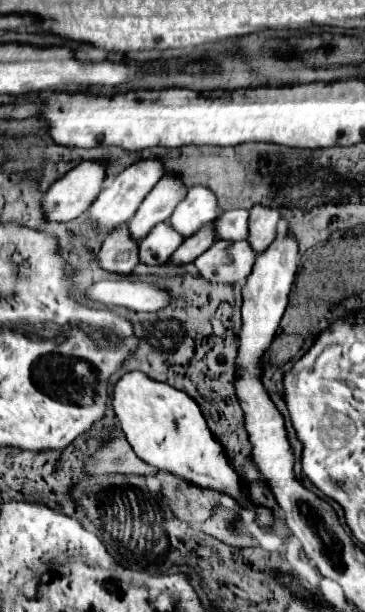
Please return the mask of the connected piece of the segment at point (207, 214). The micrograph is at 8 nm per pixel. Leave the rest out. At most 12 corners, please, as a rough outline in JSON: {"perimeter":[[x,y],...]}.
{"perimeter":[[193,186],[169,226],[183,238],[219,214],[215,194]]}

